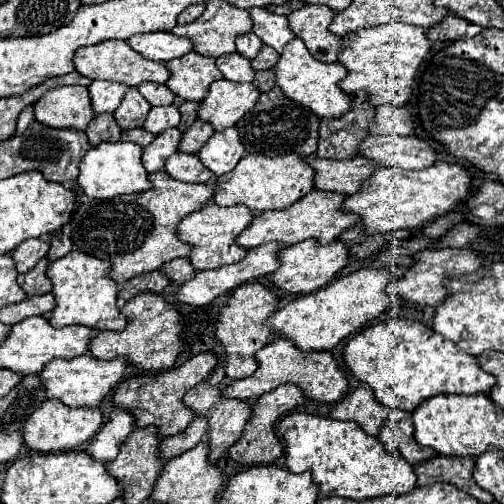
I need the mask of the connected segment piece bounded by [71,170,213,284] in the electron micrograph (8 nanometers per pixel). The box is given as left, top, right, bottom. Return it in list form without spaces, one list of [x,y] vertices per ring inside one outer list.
[[[165,170],[149,174],[153,188],[147,192],[117,196],[111,200],[89,200],[81,196],[71,216],[73,234],[71,240],[77,250],[93,254],[101,260],[109,260],[113,270],[109,278],[125,284],[133,276],[159,270],[173,258],[189,256],[191,244],[181,242],[177,236],[179,220],[201,210],[213,200],[213,182],[209,184],[185,184],[173,180]]]

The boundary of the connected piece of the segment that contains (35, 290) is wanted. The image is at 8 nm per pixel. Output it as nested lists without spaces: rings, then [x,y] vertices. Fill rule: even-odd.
[[[43,258],[43,260],[37,262],[37,266],[31,272],[17,276],[17,282],[27,292],[27,296],[37,296],[37,294],[51,292],[51,284],[49,284],[49,276],[47,276],[49,264],[51,262],[47,258]]]

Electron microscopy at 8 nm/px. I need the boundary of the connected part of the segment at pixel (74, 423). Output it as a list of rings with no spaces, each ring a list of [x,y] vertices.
[[[47,400],[25,422],[23,428],[25,446],[37,452],[75,450],[77,446],[91,440],[99,432],[101,422],[103,422],[103,412],[99,408],[69,408],[67,404],[61,404],[61,400]]]

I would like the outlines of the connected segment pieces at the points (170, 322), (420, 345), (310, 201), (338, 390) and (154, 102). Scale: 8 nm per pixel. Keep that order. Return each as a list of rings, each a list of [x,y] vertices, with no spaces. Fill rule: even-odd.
[[[141,292],[141,296],[133,296],[127,300],[121,308],[121,312],[127,316],[127,326],[121,332],[99,332],[91,340],[91,356],[101,360],[111,360],[117,356],[129,358],[133,366],[139,370],[167,370],[175,364],[175,358],[183,350],[183,324],[181,314],[173,304],[169,304],[161,294],[153,292]]]
[[[393,318],[393,320],[385,320],[379,322],[375,326],[365,328],[363,332],[359,332],[357,336],[353,336],[345,350],[343,350],[343,358],[349,366],[349,370],[361,380],[367,382],[373,392],[375,398],[391,408],[397,410],[407,410],[413,412],[423,400],[437,396],[437,394],[477,394],[477,392],[489,392],[489,388],[493,388],[495,380],[493,376],[489,376],[475,360],[475,356],[461,352],[457,348],[457,344],[441,338],[441,334],[433,332],[429,326],[425,326],[423,322],[417,320],[405,320],[405,318]]]
[[[309,192],[303,198],[299,198],[295,204],[291,204],[289,208],[283,210],[269,210],[269,212],[261,212],[251,224],[249,228],[245,228],[245,232],[239,234],[237,244],[245,246],[245,248],[255,248],[267,242],[281,242],[285,246],[297,244],[301,240],[307,238],[317,238],[321,244],[329,244],[333,240],[337,240],[347,228],[361,224],[361,218],[357,218],[355,214],[345,212],[345,202],[347,196],[335,194],[335,192]]]
[[[279,336],[273,342],[269,342],[265,348],[261,348],[255,358],[259,362],[259,368],[255,370],[255,374],[249,376],[249,378],[231,382],[223,390],[225,396],[241,398],[241,400],[257,400],[259,396],[263,396],[269,390],[273,390],[281,384],[287,384],[287,382],[293,382],[293,384],[301,386],[301,390],[305,392],[307,398],[313,398],[313,400],[319,400],[319,402],[337,402],[349,392],[347,374],[339,368],[335,356],[327,350],[301,352],[297,346],[291,344],[291,340],[285,340],[285,336]]]
[[[143,82],[137,90],[145,96],[145,100],[147,100],[151,106],[167,106],[167,104],[173,104],[173,100],[175,100],[175,94],[173,94],[165,84]]]

